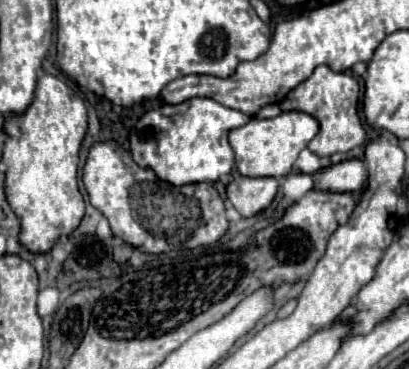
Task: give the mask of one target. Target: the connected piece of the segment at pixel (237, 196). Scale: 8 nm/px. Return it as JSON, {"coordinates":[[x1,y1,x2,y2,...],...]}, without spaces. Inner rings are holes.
{"coordinates":[[235,176,231,184,227,184,227,198,245,218,255,216,271,206,277,196,279,180,277,178,247,178]]}

